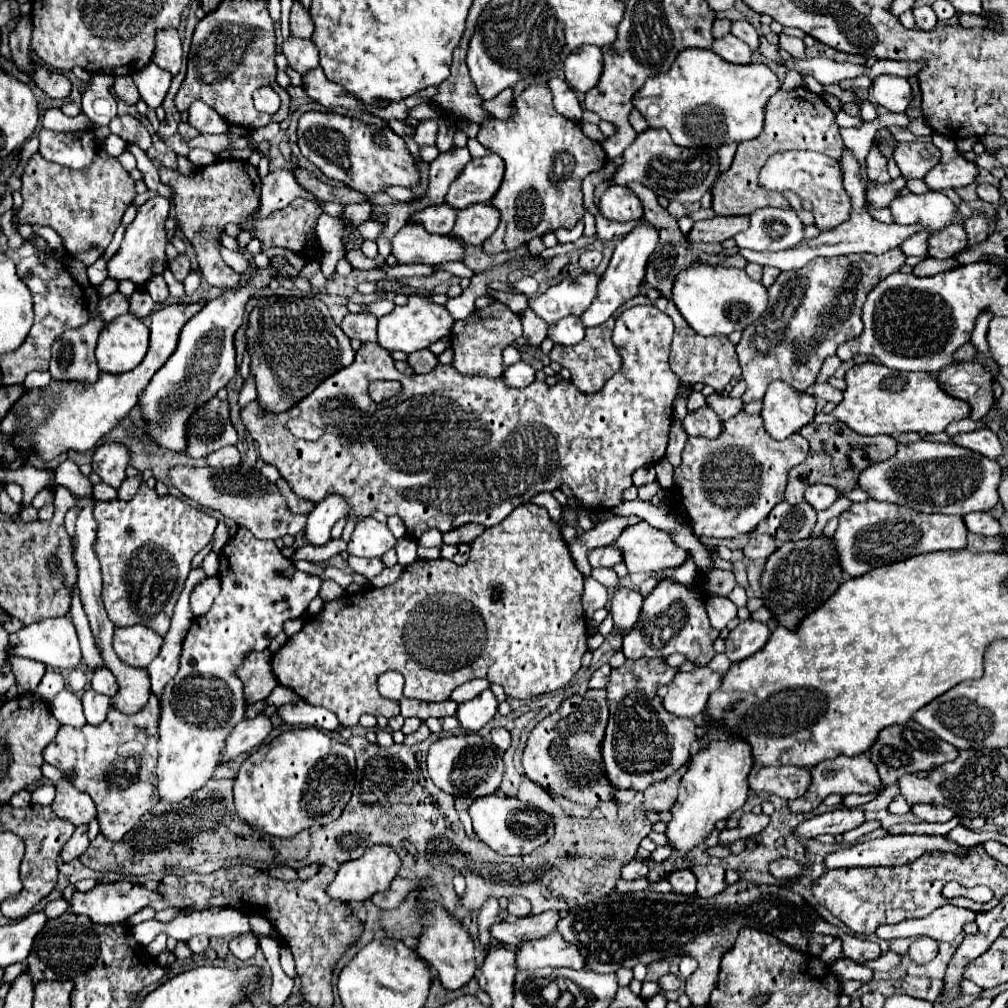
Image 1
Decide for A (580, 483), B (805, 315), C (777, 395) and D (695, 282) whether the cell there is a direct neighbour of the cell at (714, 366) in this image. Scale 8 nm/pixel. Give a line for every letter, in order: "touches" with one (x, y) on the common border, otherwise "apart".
A: touches (670, 342)
B: touches (738, 361)
C: apart
D: touches (690, 326)

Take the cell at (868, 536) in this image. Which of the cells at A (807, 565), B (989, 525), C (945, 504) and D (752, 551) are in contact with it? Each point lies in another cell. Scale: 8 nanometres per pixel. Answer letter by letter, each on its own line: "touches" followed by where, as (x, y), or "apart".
A: touches (838, 555)
B: touches (965, 525)
C: touches (915, 509)
D: apart

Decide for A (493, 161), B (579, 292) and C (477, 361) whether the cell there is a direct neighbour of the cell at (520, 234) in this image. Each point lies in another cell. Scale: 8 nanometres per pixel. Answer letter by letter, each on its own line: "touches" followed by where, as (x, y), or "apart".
A: touches (503, 174)
B: apart
C: apart

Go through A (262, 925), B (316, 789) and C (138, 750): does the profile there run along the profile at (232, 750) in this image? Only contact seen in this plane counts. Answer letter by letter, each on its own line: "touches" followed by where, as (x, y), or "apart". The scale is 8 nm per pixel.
A: apart
B: touches (256, 747)
C: apart

